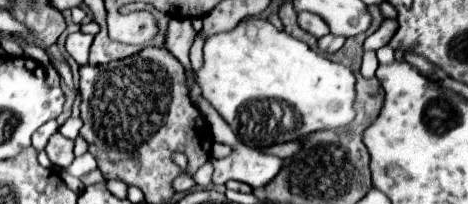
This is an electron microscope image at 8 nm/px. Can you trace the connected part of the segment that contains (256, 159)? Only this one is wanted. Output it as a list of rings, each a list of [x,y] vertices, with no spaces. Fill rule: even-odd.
[[[234,142],[232,154],[220,160],[212,158],[212,166],[212,184],[216,186],[226,184],[228,180],[238,180],[250,184],[252,188],[260,188],[280,172],[282,158],[268,156],[240,142]]]

